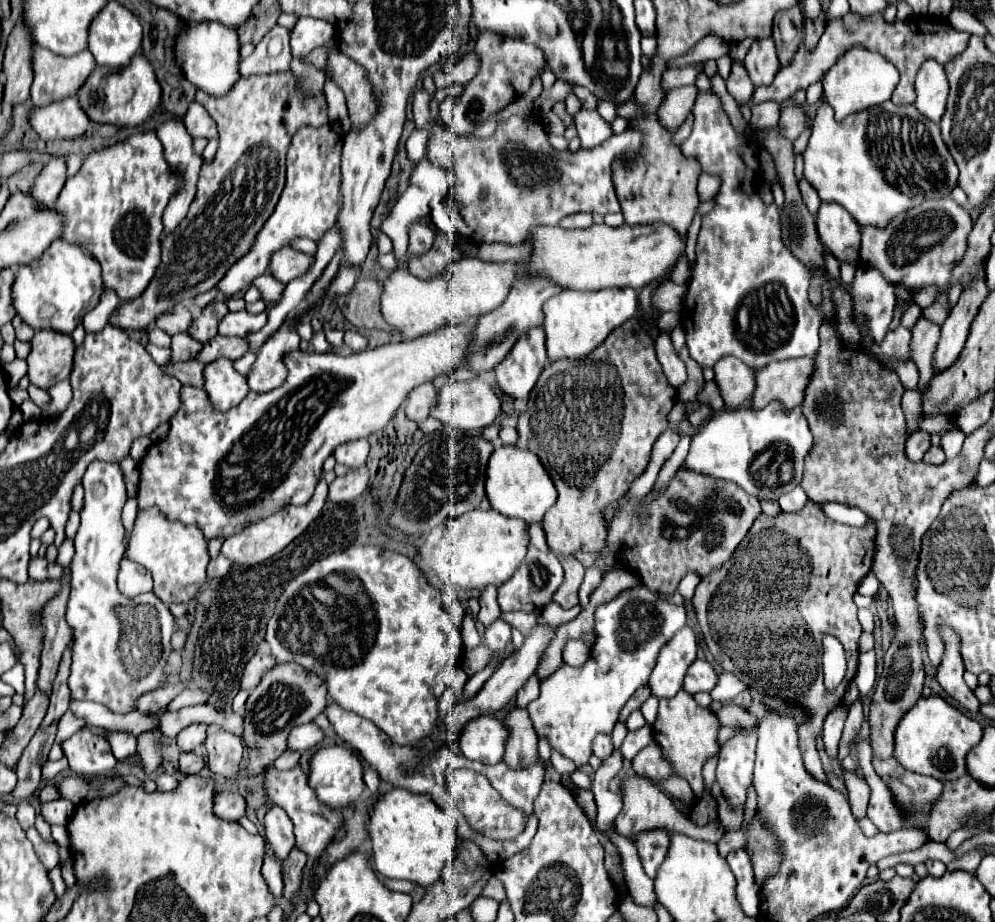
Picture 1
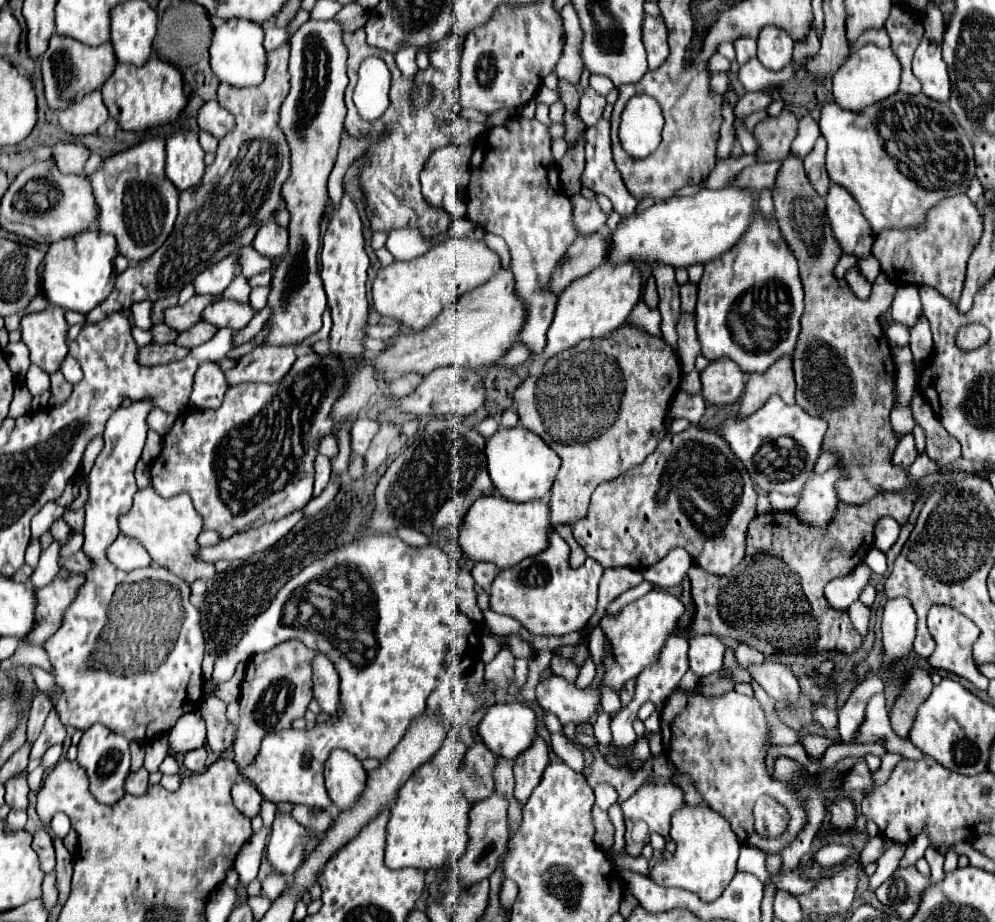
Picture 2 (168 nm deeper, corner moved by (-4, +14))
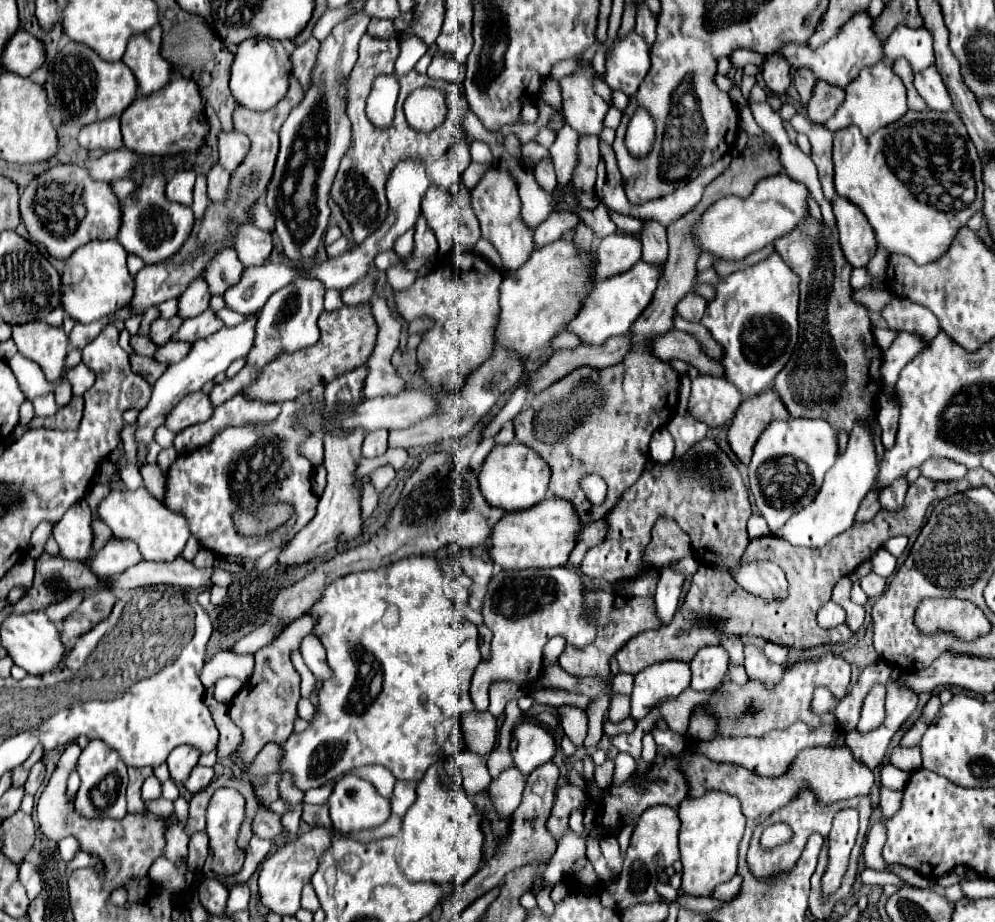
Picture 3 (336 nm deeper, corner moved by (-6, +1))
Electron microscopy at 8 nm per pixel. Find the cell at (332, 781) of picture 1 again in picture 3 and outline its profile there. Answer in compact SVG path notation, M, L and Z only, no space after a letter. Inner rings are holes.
M346 774L340 780L336 780L332 794L328 798L328 806L330 806L332 824L338 832L358 832L358 830L380 826L392 814L390 812L390 800L380 796L370 782L354 776L354 774Z

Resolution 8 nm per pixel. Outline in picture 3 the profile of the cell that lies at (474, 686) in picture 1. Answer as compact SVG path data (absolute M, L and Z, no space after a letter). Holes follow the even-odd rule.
M496 680L492 686L490 686L490 706L488 710L498 718L504 714L504 708L510 700L518 700L520 698L520 692L518 690L524 690L520 684L516 682L506 682L506 680Z

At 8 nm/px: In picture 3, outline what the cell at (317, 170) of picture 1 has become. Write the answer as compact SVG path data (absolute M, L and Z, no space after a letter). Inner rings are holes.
M196 278L188 290L178 298L178 316L182 318L192 318L202 314L208 308L212 294L208 290L208 284L204 278Z

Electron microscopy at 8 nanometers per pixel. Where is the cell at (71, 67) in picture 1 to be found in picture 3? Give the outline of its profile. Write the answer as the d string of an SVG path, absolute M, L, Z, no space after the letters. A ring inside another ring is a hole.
M68 42L48 64L46 92L50 104L62 114L64 130L80 130L86 124L120 116L136 96L136 78L124 62L104 62L84 44Z

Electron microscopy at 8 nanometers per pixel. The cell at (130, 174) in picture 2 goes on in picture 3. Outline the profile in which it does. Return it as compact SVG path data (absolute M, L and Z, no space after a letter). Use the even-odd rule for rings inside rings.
M164 174L146 176L138 190L140 198L134 194L128 200L120 202L120 210L124 210L124 214L120 218L116 240L124 246L128 254L142 258L144 264L158 264L170 258L184 244L184 238L188 238L188 230L192 230L192 222L194 222L192 208L170 202L164 194L164 188L166 188Z

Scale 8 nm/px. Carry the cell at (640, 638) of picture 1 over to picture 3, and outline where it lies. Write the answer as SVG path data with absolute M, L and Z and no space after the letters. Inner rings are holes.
M664 568L660 572L660 580L658 580L658 588L656 588L656 614L662 622L662 626L668 626L676 614L678 608L678 598L680 598L680 588L684 584L684 576Z

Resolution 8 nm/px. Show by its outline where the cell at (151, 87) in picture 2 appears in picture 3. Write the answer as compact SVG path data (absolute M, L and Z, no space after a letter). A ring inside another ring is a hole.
M174 76L156 94L136 94L134 102L120 116L120 128L124 146L136 154L168 156L200 148L208 134L208 122L204 124L204 110L200 102L198 84L190 78Z

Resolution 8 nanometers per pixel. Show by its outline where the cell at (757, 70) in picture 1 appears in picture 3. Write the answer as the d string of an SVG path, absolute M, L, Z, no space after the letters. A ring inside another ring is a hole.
M780 52L768 54L764 68L762 68L762 78L774 94L784 94L792 80L790 78L790 62L786 60L786 56Z

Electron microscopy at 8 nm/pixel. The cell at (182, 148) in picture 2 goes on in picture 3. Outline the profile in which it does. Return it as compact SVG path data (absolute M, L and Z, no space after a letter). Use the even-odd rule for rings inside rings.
M178 170L166 184L166 194L172 202L180 202L184 206L192 206L192 190L194 190L196 172L194 170Z

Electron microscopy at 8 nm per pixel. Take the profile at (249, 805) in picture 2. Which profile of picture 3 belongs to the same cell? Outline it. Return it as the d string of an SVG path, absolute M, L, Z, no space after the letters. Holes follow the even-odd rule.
M260 806L260 810L256 812L254 820L252 820L252 832L258 838L270 840L274 836L278 836L282 832L282 824L280 824L280 816L274 814L272 810Z

